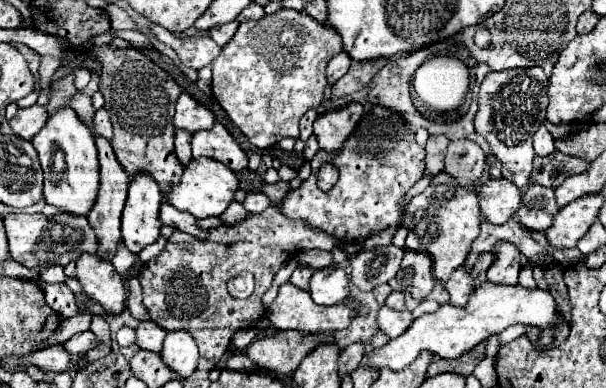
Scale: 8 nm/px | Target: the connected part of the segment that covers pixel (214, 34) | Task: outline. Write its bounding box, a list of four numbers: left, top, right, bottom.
[208,20,238,48]

